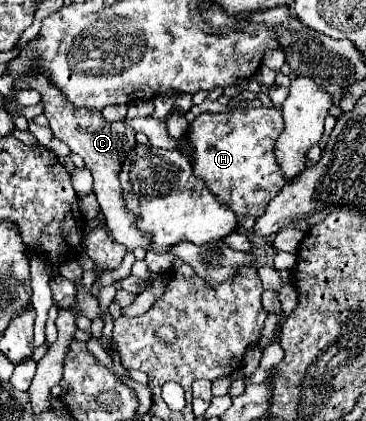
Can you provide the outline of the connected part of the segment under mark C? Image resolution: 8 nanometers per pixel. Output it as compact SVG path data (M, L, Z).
M25 73L25 81L21 81L21 85L17 85L17 87L19 89L35 89L41 93L43 113L49 121L53 135L57 139L61 139L63 143L67 143L71 147L71 151L77 153L85 161L85 167L91 171L91 175L95 179L93 191L97 195L101 211L105 215L107 227L113 231L113 241L125 245L127 249L141 247L141 249L149 251L149 237L145 237L145 233L141 233L137 229L133 213L129 213L125 209L125 199L123 199L121 183L119 183L119 171L123 165L123 157L125 157L125 153L129 153L133 149L133 145L137 145L135 129L125 125L125 121L107 123L103 119L101 111L97 111L97 109L75 107L73 103L67 101L65 93L61 93L61 89L57 89L49 81L49 77L45 77L45 73Z

